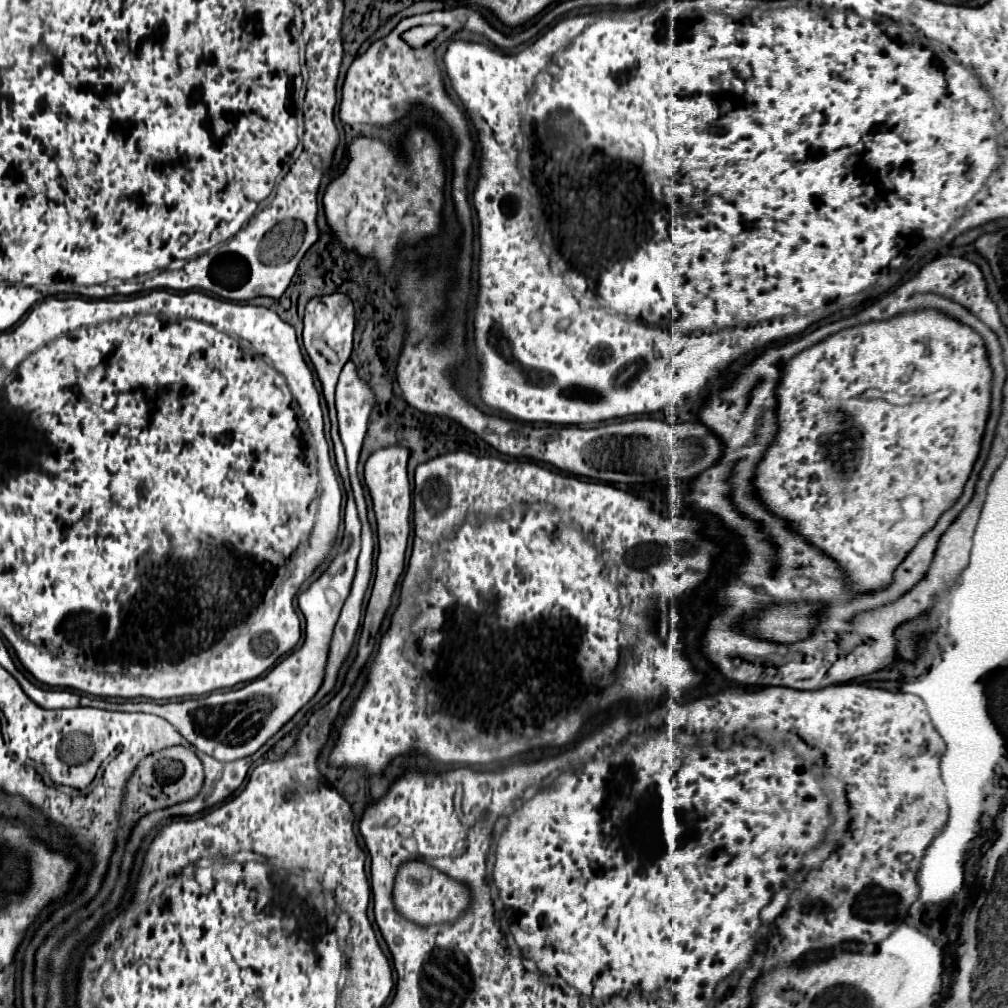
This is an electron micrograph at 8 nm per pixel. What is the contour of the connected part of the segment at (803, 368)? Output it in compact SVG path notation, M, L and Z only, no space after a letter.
M914 311L888 319L882 323L866 323L862 327L852 327L826 337L822 343L798 353L782 371L778 385L778 437L762 459L756 475L756 487L762 501L780 517L784 517L792 527L796 527L810 543L826 551L836 559L844 571L846 579L856 593L882 589L890 583L894 567L906 557L906 553L916 545L916 541L936 523L936 519L958 499L962 487L972 471L972 465L980 451L980 441L984 425L990 411L990 385L992 371L986 357L986 347L978 333L970 327L946 317L938 311Z

